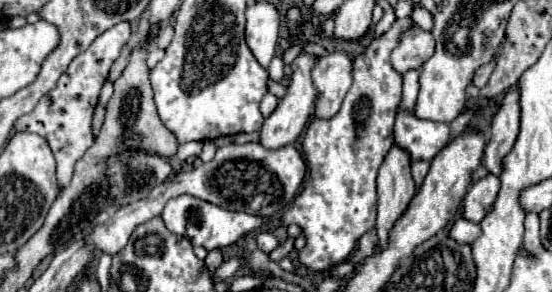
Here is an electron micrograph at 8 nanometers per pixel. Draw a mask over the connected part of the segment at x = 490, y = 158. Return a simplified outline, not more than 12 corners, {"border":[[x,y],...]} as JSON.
{"border":[[519,93],[505,95],[489,131],[483,165],[503,173],[519,135]]}

